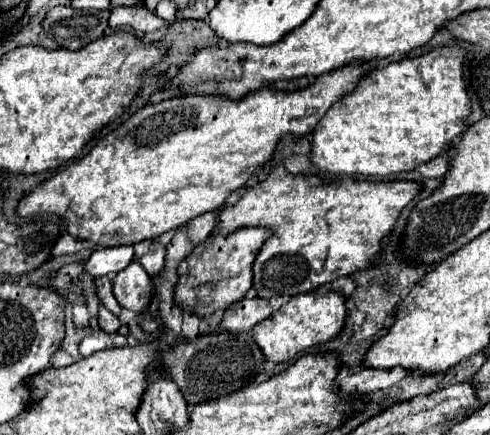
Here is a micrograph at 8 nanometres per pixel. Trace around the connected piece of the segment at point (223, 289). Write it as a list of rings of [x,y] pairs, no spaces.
[[[238,228],[226,236],[212,232],[204,242],[200,242],[188,256],[188,274],[180,274],[178,266],[178,282],[174,286],[174,302],[200,318],[228,308],[236,300],[244,298],[252,288],[252,264],[262,248],[264,240],[270,238],[272,230],[268,228]]]

